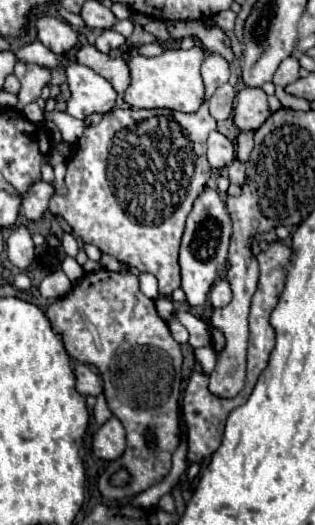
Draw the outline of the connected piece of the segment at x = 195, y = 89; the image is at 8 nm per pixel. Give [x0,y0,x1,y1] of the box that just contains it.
[125,46,205,112]

